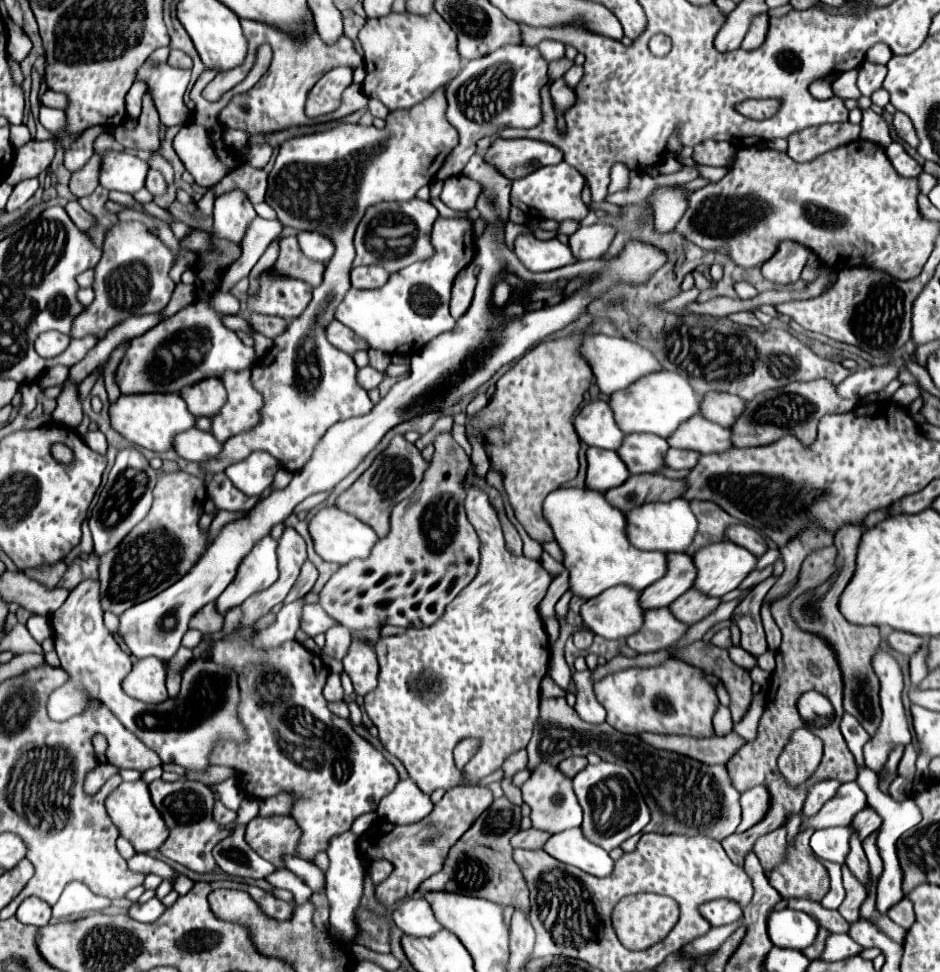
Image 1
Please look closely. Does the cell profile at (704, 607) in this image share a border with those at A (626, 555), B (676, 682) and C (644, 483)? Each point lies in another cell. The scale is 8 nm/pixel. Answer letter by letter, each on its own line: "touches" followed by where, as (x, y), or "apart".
A: apart
B: apart
C: apart

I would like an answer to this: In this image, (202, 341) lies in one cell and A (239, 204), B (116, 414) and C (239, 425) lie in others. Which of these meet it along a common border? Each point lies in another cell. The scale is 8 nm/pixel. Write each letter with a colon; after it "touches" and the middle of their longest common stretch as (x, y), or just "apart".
A: touches (225, 238)
B: touches (149, 392)
C: touches (234, 370)

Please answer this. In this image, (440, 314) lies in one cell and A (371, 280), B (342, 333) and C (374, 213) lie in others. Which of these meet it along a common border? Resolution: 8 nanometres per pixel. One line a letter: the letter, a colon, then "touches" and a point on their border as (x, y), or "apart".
A: touches (371, 288)
B: touches (353, 331)
C: touches (425, 260)

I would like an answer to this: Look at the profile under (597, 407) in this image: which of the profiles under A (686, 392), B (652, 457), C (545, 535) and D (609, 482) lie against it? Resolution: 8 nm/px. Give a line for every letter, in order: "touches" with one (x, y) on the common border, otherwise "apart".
A: touches (614, 419)
B: touches (620, 443)
C: touches (573, 424)
D: touches (603, 448)

